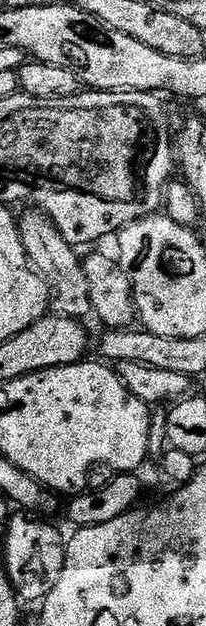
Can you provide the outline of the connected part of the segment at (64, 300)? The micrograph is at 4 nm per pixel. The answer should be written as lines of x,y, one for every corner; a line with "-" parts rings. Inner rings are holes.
26,211
23,213
26,214
17,218
18,234
24,243
24,251
28,255
31,267
35,273
42,277
42,281
46,285
46,290
50,296
49,312
53,316
67,317
73,321
82,321
86,319
86,316
89,318
93,314
94,308
92,307
92,299
88,295
88,275
84,275
83,258
80,256
79,250
75,246
68,244
64,239
64,235
60,235
57,227
43,213
37,211

